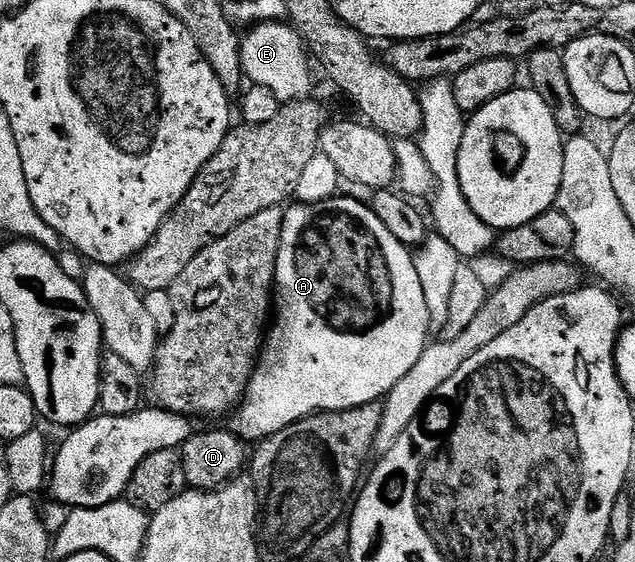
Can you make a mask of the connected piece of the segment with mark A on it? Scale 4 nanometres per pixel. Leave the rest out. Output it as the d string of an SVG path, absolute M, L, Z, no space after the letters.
M333 197L322 201L321 203L302 203L299 201L293 202L291 206L285 210L284 224L282 225L282 241L278 249L278 261L276 262L276 282L274 284L274 318L271 320L270 326L266 331L264 346L260 352L259 360L256 364L256 369L252 373L251 379L248 380L248 388L243 399L240 400L235 408L234 414L231 416L231 430L235 431L241 439L245 441L259 441L268 439L274 433L278 433L282 429L286 429L292 423L298 422L299 419L304 419L308 415L315 415L318 411L345 411L351 407L361 407L367 403L374 403L383 400L390 389L394 389L394 385L398 385L398 381L402 381L402 377L406 377L406 373L410 373L410 369L414 365L414 361L418 361L418 357L422 357L424 348L430 342L431 319L430 312L426 307L426 298L423 293L422 284L418 279L418 269L413 252L402 245L402 241L398 241L398 237L394 237L394 233L390 233L390 229L386 229L386 225L382 225L382 221L378 221L378 217L373 213L371 206L367 202L359 203L356 199L340 199L341 197Z

